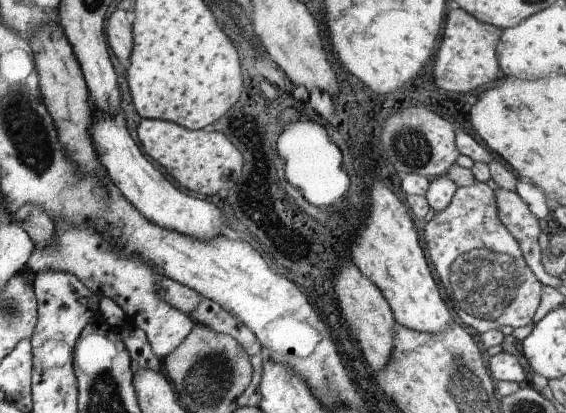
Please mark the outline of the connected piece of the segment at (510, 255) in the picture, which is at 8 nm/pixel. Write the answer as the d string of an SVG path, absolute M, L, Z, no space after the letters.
M486 183L459 187L449 206L423 230L429 262L448 292L460 324L485 333L501 326L517 329L533 321L543 284L529 269L519 242L497 216L496 192Z

